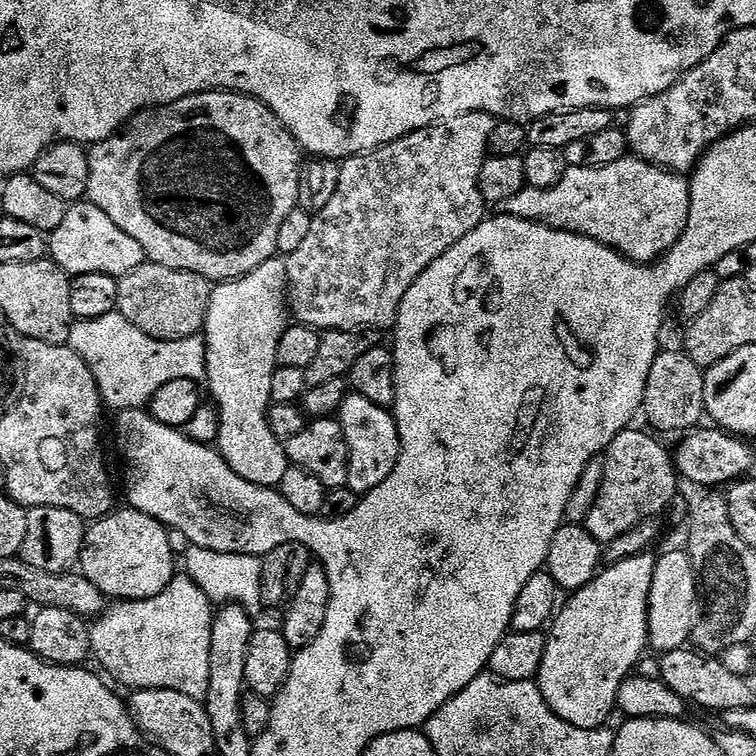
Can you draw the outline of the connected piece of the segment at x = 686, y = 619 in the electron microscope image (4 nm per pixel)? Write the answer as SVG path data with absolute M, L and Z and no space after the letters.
M687 551L668 552L657 559L654 582L648 595L648 642L657 653L685 647L692 639L692 627L698 611L696 571Z

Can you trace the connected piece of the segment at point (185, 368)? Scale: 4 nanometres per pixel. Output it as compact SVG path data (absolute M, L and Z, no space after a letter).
M117 311L102 314L102 318L76 320L70 330L67 345L84 359L86 366L90 366L90 370L98 382L100 397L109 409L116 408L117 413L127 412L130 408L144 408L152 401L154 394L158 394L161 386L166 386L177 378L190 378L200 382L208 374L206 370L206 350L208 348L204 345L203 335L181 340L150 338L150 334L138 330L138 326L134 326L134 322L130 322L121 312Z

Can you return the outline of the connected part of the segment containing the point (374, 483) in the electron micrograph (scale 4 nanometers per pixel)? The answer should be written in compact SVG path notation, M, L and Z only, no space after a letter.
M350 394L342 402L338 419L346 434L346 446L350 450L348 489L363 494L382 486L382 482L386 482L386 478L394 474L394 466L398 466L400 435L395 415L382 406L374 406L370 398Z

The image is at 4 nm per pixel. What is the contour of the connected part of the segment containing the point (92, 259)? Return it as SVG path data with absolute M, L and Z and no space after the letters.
M76 202L69 207L62 226L50 233L48 251L51 259L69 277L110 274L119 278L146 260L142 246L138 246L138 242L134 242L126 230L118 230L118 226L114 226L114 221L107 214L102 214L98 206L87 202Z

